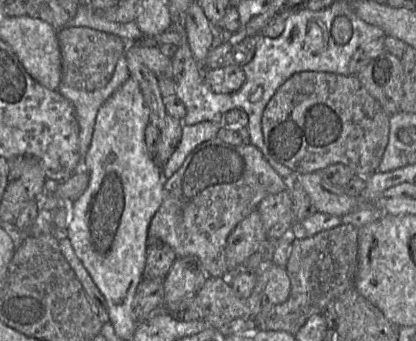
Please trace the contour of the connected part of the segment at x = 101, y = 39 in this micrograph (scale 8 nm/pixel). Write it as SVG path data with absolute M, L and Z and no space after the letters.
M64 27L58 31L58 39L61 52L61 82L84 91L94 91L108 84L129 44L116 35L89 27Z

